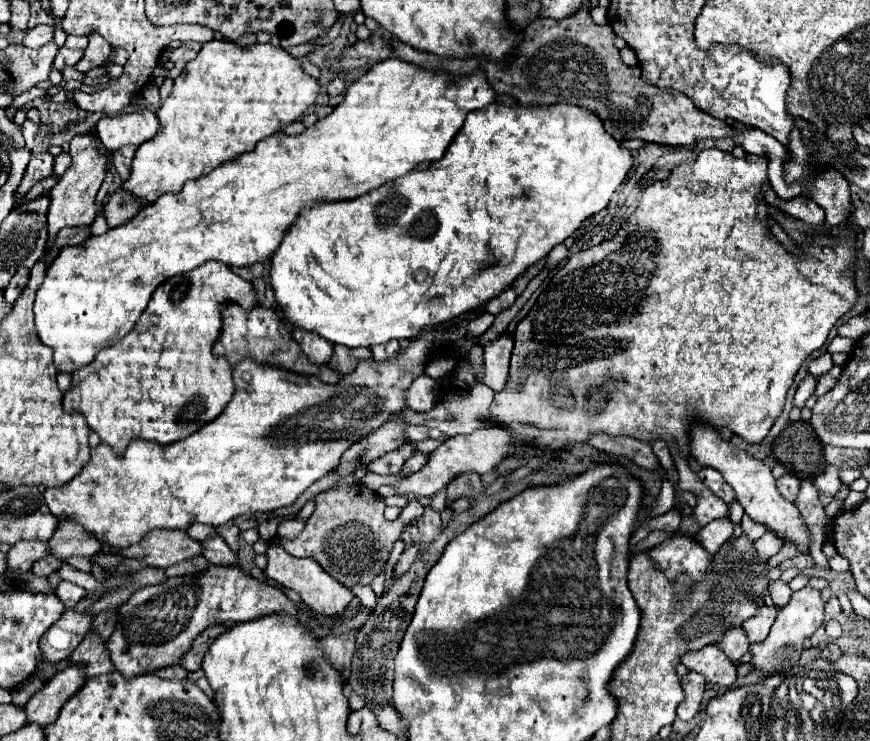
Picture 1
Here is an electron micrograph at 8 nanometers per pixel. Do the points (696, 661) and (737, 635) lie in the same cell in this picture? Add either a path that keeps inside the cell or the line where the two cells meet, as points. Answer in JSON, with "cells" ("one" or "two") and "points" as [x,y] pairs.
{"cells":"two","points":[[717,644],[721,648],[721,651],[723,651],[723,653],[726,653],[726,656],[729,656],[730,660],[733,660],[734,662]]}

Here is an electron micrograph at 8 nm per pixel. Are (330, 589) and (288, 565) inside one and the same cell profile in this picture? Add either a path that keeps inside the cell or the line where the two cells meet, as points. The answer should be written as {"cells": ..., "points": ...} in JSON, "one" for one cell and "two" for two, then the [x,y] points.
{"cells":"one","points":[[311,568]]}

